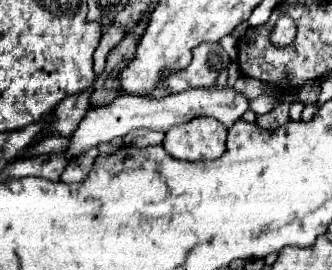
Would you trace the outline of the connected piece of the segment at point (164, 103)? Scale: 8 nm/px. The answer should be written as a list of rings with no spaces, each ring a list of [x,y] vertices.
[[[190,88],[178,94],[164,96],[160,100],[122,94],[122,96],[116,96],[114,102],[108,106],[90,108],[86,116],[82,118],[82,122],[78,124],[78,128],[74,130],[74,134],[70,136],[70,142],[62,150],[62,154],[66,154],[68,160],[74,160],[76,156],[82,156],[84,152],[88,152],[88,148],[94,148],[102,142],[110,142],[116,136],[126,136],[128,132],[136,128],[150,128],[150,130],[166,132],[168,128],[190,122],[192,118],[198,118],[198,116],[216,118],[226,128],[230,128],[248,108],[250,108],[250,100],[244,94],[236,92],[234,88],[214,88],[214,90],[212,88]]]

